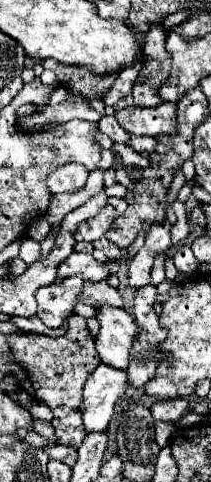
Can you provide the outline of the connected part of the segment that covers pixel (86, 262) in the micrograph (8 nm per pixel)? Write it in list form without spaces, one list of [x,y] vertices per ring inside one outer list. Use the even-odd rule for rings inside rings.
[[[72,253],[64,263],[60,263],[58,275],[62,279],[72,275],[84,275],[84,279],[88,281],[102,281],[108,279],[108,269],[104,267],[104,263],[98,263],[92,255]]]

